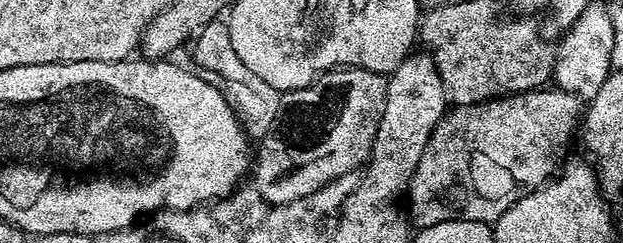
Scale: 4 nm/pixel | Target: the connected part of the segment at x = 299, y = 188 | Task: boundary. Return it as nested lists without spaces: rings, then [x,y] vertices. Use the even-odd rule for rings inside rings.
[[[333,68],[318,76],[309,86],[282,93],[277,118],[273,118],[273,126],[269,126],[263,139],[258,141],[257,155],[253,160],[253,187],[259,191],[261,198],[268,204],[297,202],[315,192],[323,192],[326,184],[349,175],[354,168],[362,169],[371,156],[373,138],[385,114],[387,81],[384,73],[373,70]]]

